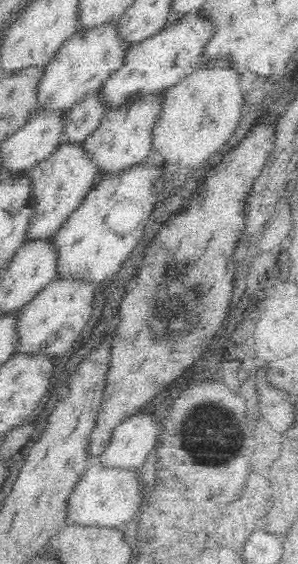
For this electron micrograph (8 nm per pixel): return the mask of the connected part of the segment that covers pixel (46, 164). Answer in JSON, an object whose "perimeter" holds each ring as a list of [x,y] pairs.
{"perimeter":[[[60,144],[55,152],[39,162],[28,173],[30,187],[30,223],[25,232],[25,242],[48,240],[56,234],[74,210],[82,203],[84,196],[98,181],[98,171],[81,144]]]}

